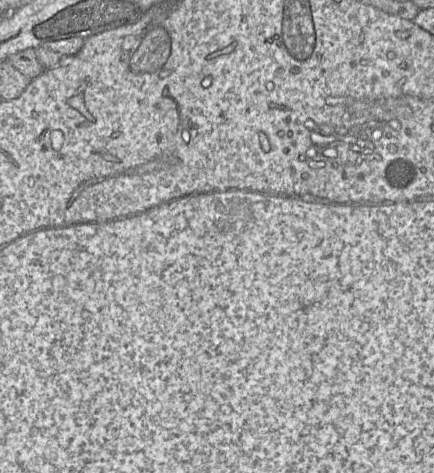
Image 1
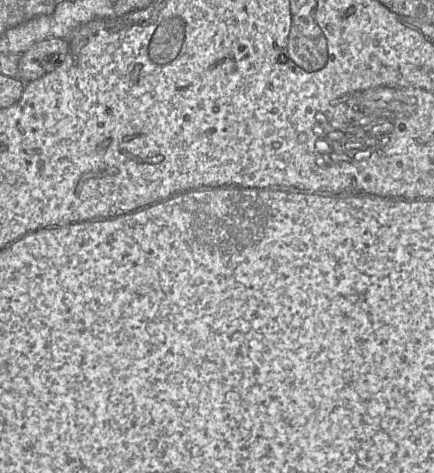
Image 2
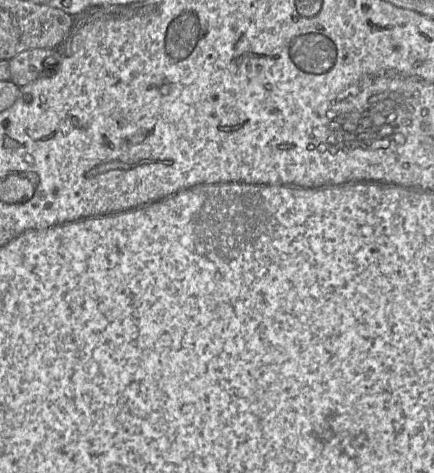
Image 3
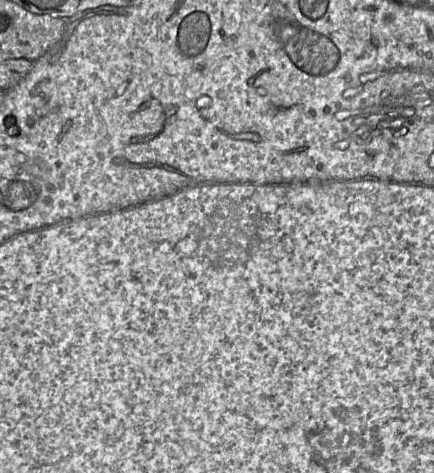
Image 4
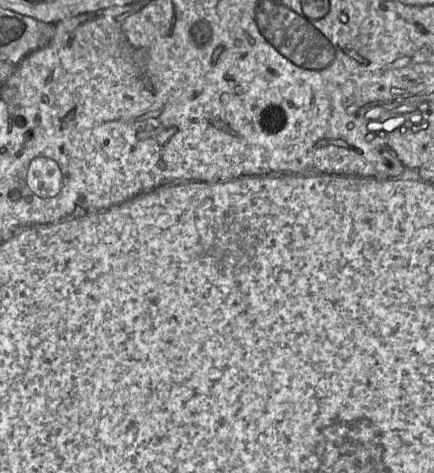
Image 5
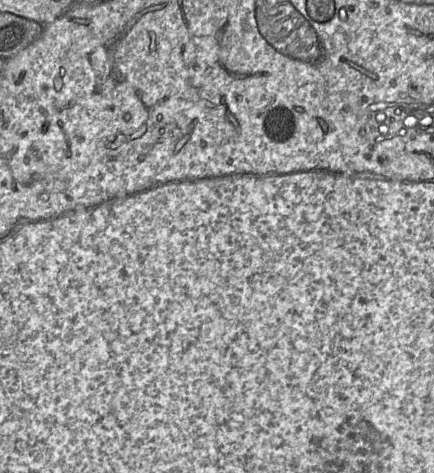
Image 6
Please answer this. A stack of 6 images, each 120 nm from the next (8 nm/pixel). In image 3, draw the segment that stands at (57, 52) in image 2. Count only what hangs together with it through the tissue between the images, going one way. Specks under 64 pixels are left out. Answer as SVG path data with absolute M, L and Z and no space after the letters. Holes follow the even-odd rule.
M36 48L25 50L9 61L10 81L19 88L35 81L45 73L47 58L55 55L55 49Z

